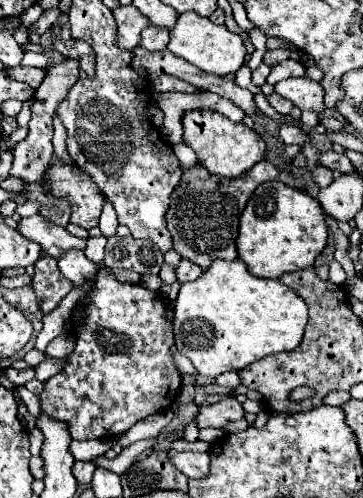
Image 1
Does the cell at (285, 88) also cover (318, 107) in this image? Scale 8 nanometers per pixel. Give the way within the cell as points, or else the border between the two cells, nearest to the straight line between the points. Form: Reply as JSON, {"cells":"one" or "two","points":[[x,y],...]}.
{"cells":"one","points":[[299,85]]}

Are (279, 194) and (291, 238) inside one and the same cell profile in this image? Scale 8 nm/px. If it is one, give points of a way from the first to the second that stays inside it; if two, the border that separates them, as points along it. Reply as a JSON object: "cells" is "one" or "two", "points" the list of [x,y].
{"cells":"one","points":[[280,216]]}

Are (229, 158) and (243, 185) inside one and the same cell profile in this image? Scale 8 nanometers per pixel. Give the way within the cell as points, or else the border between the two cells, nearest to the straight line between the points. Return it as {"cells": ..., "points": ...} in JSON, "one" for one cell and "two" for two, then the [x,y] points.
{"cells":"two","points":[[198,161],[212,175],[236,178],[237,176],[242,176],[247,170],[250,170],[255,164],[266,158]]}

